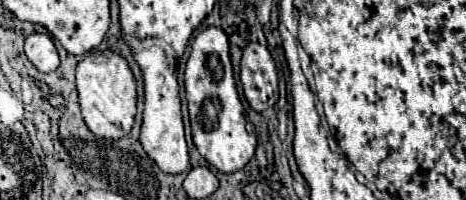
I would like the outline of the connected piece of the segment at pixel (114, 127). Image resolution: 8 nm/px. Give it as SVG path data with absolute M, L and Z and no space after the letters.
M111 50L93 52L77 64L77 92L79 92L81 114L87 128L97 138L121 140L131 132L135 118L135 104L137 104L135 88L137 86L131 68L119 54Z

